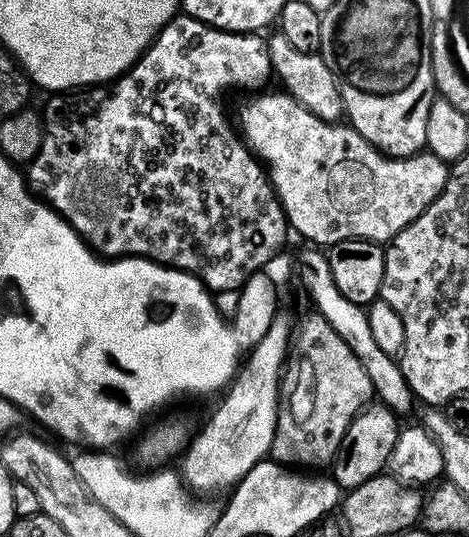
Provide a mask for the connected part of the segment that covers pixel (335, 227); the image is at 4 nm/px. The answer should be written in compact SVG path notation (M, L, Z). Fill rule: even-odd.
M260 92L255 95L256 98L249 106L244 106L240 110L240 126L238 122L238 130L242 135L245 143L250 147L253 154L260 159L261 163L266 167L266 173L272 183L272 189L276 191L276 197L280 199L280 206L284 209L284 215L288 217L289 227L293 231L296 230L304 238L309 238L309 243L315 244L320 248L333 246L336 242L341 242L347 238L364 238L367 242L379 242L387 244L392 241L394 236L398 236L398 232L402 232L402 228L409 226L418 216L422 216L422 212L429 204L435 200L442 192L442 188L448 179L449 163L442 161L438 156L434 156L431 152L421 152L412 154L408 158L389 158L387 154L379 151L372 146L367 140L353 130L351 125L337 124L336 122L323 122L318 116L314 116L305 106L296 101L291 94L287 92L279 92L280 94L264 94L268 92Z

